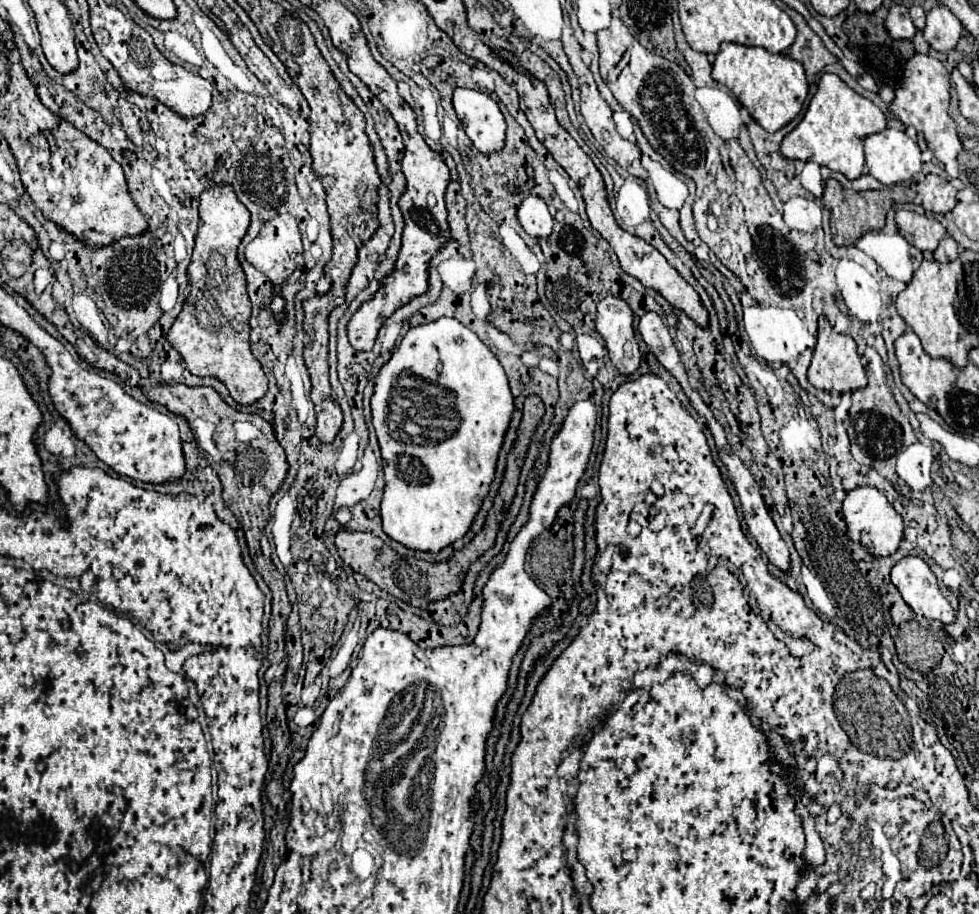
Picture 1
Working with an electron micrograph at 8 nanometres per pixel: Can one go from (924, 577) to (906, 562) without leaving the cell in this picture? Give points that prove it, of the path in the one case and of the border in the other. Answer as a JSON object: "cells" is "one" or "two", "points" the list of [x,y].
{"cells":"one","points":[[915,567]]}

